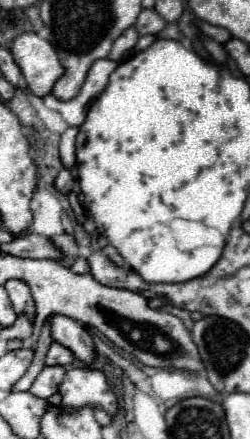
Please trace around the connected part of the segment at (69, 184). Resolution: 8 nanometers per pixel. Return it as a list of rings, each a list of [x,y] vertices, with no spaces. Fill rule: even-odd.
[[[63,168],[63,170],[59,172],[59,176],[57,176],[57,180],[55,180],[55,186],[57,186],[57,190],[63,192],[63,194],[69,194],[69,192],[71,192],[71,188],[73,188],[73,178],[71,178],[71,174],[69,174],[67,168]]]

